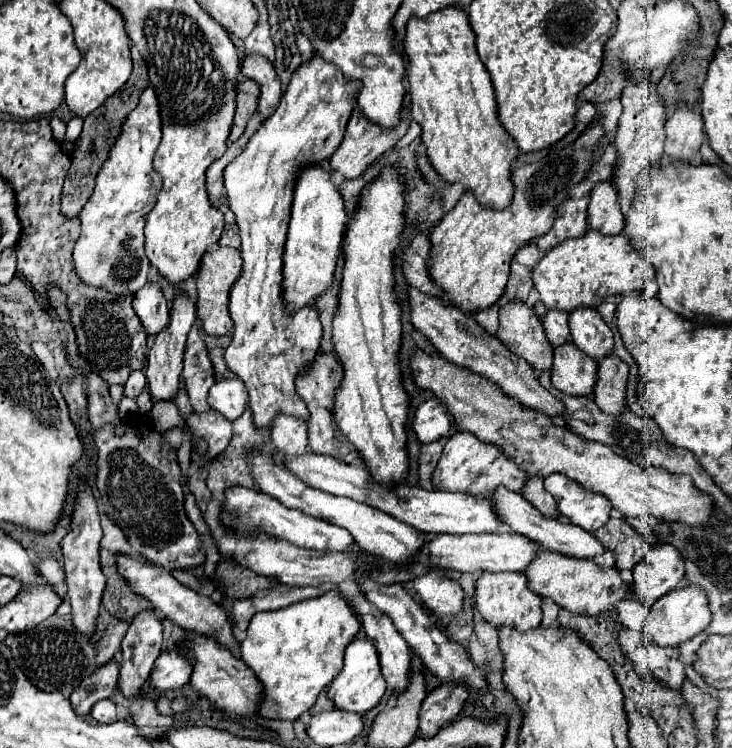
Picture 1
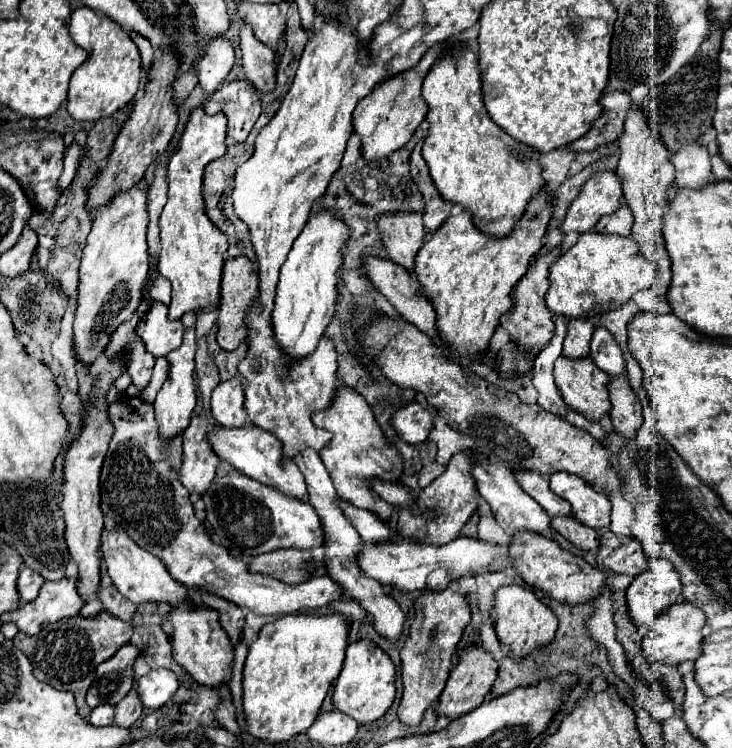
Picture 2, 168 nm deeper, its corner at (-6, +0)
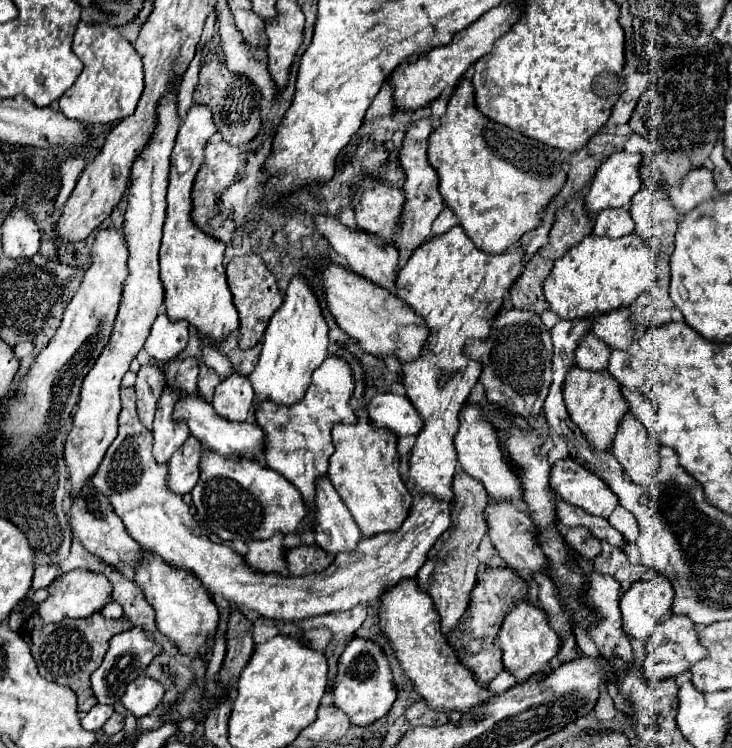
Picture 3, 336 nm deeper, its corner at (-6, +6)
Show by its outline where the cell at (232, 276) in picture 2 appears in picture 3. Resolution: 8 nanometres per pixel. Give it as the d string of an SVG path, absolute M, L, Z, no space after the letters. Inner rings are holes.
M248 254L248 256L236 256L228 262L226 266L226 278L230 292L234 296L234 306L240 314L240 348L248 350L254 348L268 326L268 320L274 316L274 312L282 304L282 294L276 286L276 280L272 272L266 268L264 260L258 254Z

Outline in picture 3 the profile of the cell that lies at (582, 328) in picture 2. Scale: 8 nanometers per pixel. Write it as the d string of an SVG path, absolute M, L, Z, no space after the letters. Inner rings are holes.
M590 332L588 336L584 336L576 350L576 364L590 372L604 372L608 370L608 356L610 348L602 340L596 340L596 336L592 336Z

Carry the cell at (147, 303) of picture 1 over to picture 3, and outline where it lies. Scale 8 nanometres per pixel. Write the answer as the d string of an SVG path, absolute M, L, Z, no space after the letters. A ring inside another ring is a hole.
M160 314L152 326L144 350L158 362L170 362L188 344L190 330L184 320L170 322L166 314Z

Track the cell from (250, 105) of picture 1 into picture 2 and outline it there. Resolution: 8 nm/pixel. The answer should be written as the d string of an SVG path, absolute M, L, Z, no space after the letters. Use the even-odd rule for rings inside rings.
M228 82L204 102L208 114L224 112L228 118L228 136L244 142L260 116L260 92L250 82Z

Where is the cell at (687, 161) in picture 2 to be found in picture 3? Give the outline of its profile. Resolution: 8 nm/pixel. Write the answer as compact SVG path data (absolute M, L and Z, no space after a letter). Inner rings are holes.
M706 168L688 172L678 186L670 188L670 200L678 216L688 214L692 208L712 198L714 198L714 180L712 172Z

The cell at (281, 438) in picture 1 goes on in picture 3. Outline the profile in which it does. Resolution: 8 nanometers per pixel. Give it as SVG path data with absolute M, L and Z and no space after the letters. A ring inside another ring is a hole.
M326 476L316 484L316 522L316 544L322 550L328 554L356 550L360 542L360 530Z

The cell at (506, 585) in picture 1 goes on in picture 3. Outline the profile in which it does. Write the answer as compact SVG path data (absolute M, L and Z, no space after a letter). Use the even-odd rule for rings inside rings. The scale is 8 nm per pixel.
M520 602L514 606L514 610L506 616L504 626L496 638L496 646L502 650L504 668L514 674L516 682L526 682L528 678L532 678L532 674L548 674L548 662L558 654L558 644L560 640L548 626L546 614L528 602Z

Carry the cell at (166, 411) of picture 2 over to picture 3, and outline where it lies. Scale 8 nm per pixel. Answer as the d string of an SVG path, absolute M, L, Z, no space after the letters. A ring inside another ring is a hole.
M164 388L156 418L154 418L154 458L158 464L168 464L172 454L188 440L190 430L186 424L172 422L172 412L182 392L176 388Z

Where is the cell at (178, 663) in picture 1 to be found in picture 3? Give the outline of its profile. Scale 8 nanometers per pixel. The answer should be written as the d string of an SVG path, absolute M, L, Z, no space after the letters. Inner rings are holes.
M138 676L132 684L128 684L124 696L120 702L128 712L132 712L136 718L150 714L162 700L164 686L148 676Z

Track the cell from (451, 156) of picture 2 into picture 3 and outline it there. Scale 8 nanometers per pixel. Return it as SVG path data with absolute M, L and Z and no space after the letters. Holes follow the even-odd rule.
M464 78L458 82L456 92L448 102L448 112L440 118L440 124L442 128L434 130L428 142L428 160L440 176L440 194L448 208L456 214L458 224L480 250L488 254L502 254L526 232L540 226L542 212L566 182L568 156L558 148L530 140L520 132L508 130L482 116L474 104L474 88Z

